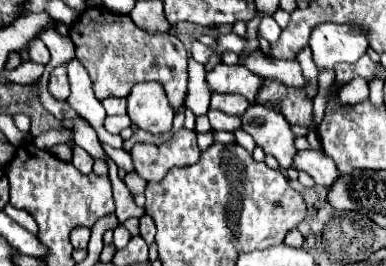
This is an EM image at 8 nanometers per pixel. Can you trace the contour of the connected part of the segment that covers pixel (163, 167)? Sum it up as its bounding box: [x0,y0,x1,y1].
[130,130,200,182]

